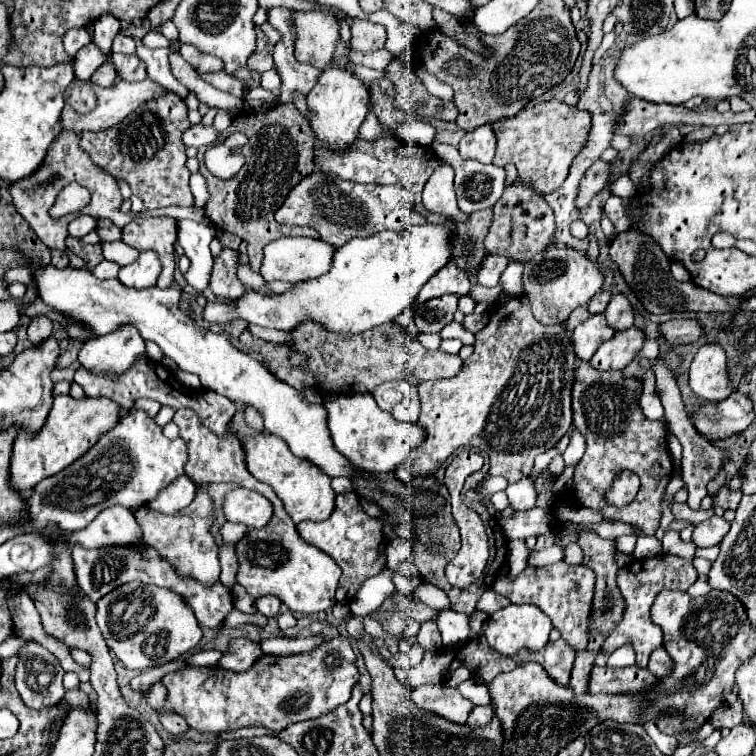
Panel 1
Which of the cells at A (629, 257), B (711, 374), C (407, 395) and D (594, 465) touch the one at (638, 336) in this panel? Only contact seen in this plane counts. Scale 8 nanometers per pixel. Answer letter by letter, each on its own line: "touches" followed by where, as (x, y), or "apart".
A: apart
B: apart
C: apart
D: touches (604, 370)

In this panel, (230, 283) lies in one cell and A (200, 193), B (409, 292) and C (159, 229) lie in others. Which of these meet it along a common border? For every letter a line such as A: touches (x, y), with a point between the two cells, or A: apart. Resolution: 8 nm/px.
A: apart
B: touches (237, 299)
C: apart

